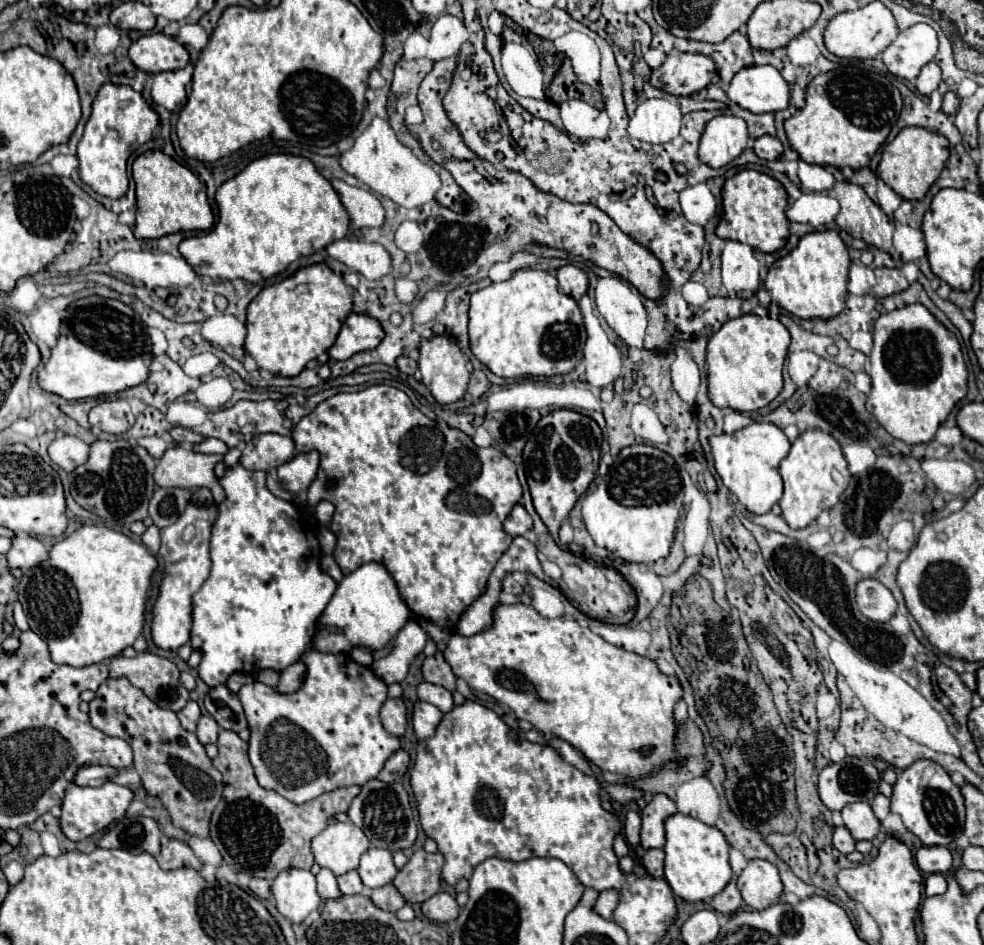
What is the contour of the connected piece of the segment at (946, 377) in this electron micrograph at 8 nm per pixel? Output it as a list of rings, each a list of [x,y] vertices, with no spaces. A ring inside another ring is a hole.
[[[906,305],[902,309],[884,313],[874,325],[874,347],[870,353],[872,393],[868,395],[866,409],[876,417],[876,421],[896,439],[914,445],[928,443],[934,439],[936,429],[946,421],[950,411],[958,401],[966,397],[966,363],[960,351],[960,343],[954,333],[940,325],[924,305]]]

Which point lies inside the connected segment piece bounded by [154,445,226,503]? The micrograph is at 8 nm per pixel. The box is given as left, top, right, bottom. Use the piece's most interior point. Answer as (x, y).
(180, 467)

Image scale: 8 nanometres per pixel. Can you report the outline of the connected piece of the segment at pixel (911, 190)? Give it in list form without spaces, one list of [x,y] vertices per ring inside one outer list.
[[[908,127],[902,129],[892,143],[886,145],[880,165],[876,169],[876,175],[888,185],[892,187],[900,197],[912,201],[912,199],[924,199],[924,195],[928,193],[928,189],[932,187],[932,183],[940,177],[944,163],[948,161],[950,151],[948,151],[948,139],[932,133],[928,129],[920,129],[920,127]]]

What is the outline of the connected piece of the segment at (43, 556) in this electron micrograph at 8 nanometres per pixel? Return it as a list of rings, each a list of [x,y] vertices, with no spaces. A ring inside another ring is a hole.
[[[16,535],[12,539],[12,549],[8,551],[8,565],[20,569],[32,569],[48,559],[46,545],[30,535]]]

